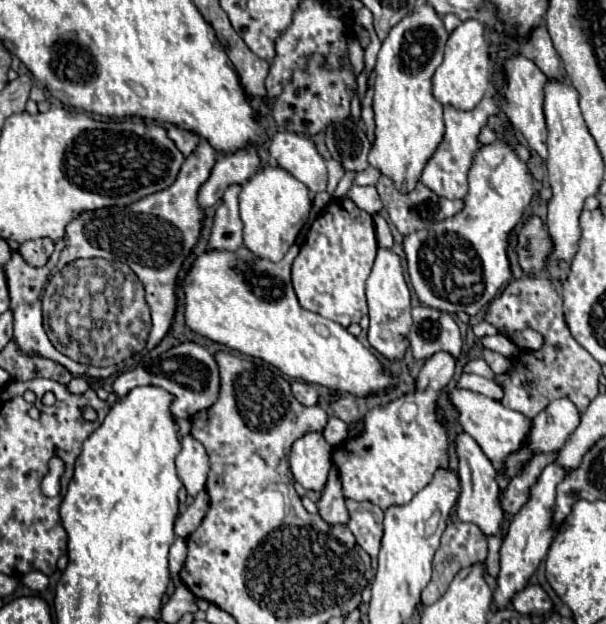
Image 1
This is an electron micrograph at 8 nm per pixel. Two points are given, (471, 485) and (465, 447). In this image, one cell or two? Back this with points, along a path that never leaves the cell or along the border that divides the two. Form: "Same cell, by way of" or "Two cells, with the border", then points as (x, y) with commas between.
Same cell, by way of (465, 470)

